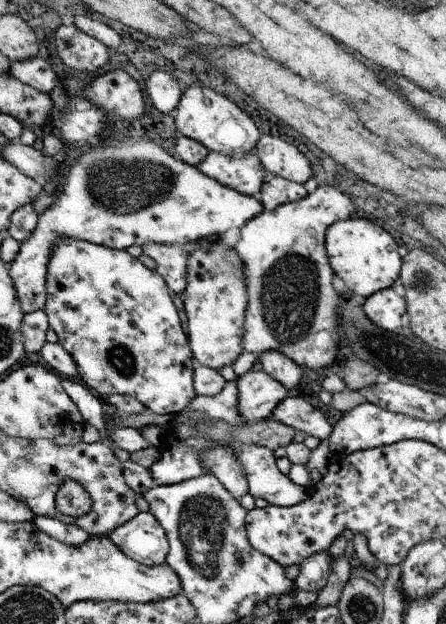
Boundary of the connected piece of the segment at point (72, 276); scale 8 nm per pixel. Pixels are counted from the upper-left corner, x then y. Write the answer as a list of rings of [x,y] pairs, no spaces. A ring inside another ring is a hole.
[[[65,238],[57,242],[53,250],[51,264],[49,264],[49,269],[47,270],[46,292],[48,298],[43,311],[48,317],[49,327],[56,332],[59,345],[72,357],[78,369],[78,377],[81,378],[87,386],[90,386],[90,389],[95,389],[103,399],[111,394],[131,396],[147,410],[164,416],[181,412],[184,407],[190,405],[190,401],[197,396],[193,387],[193,370],[196,366],[196,361],[190,349],[188,337],[186,337],[187,333],[184,333],[182,329],[182,323],[180,323],[180,317],[178,317],[178,310],[174,305],[168,285],[156,271],[151,271],[144,267],[139,259],[132,257],[128,251],[109,249],[100,245],[93,245],[83,240]]]

